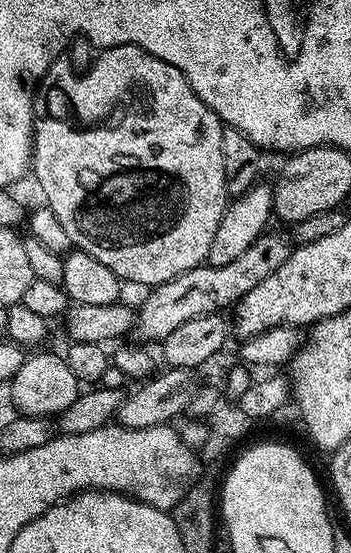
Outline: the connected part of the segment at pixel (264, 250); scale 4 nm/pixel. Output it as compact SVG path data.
M267 230L244 250L237 258L226 263L224 266L199 266L172 278L163 284L153 285L150 292L142 300L142 305L136 308L136 333L137 339L142 342L155 340L161 342L165 340L176 326L184 326L192 318L200 318L211 314L221 313L222 308L237 305L248 290L255 286L260 286L268 274L276 274L280 266L289 258L292 248L289 243L285 244L273 230Z

